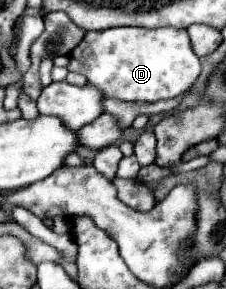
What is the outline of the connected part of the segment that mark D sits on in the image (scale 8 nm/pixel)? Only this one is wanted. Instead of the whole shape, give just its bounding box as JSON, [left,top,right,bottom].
[68,27,202,101]

